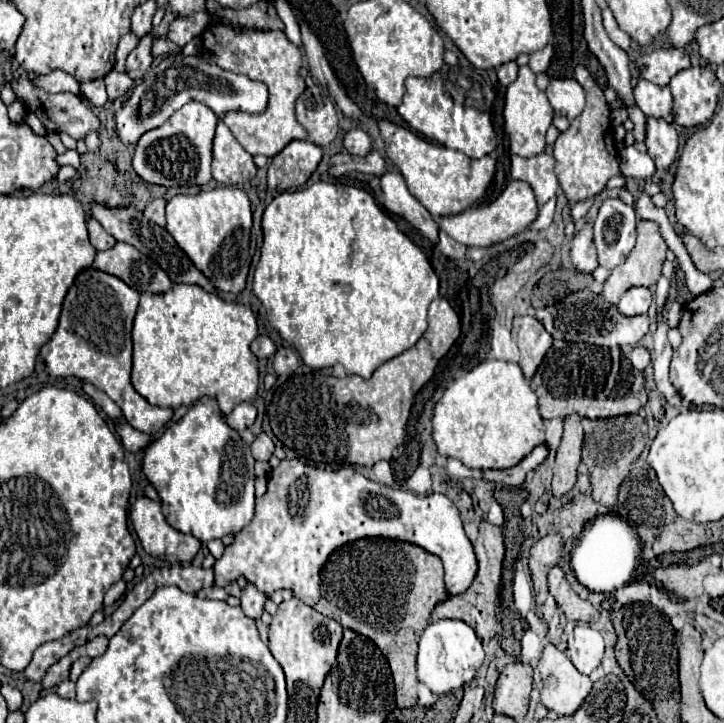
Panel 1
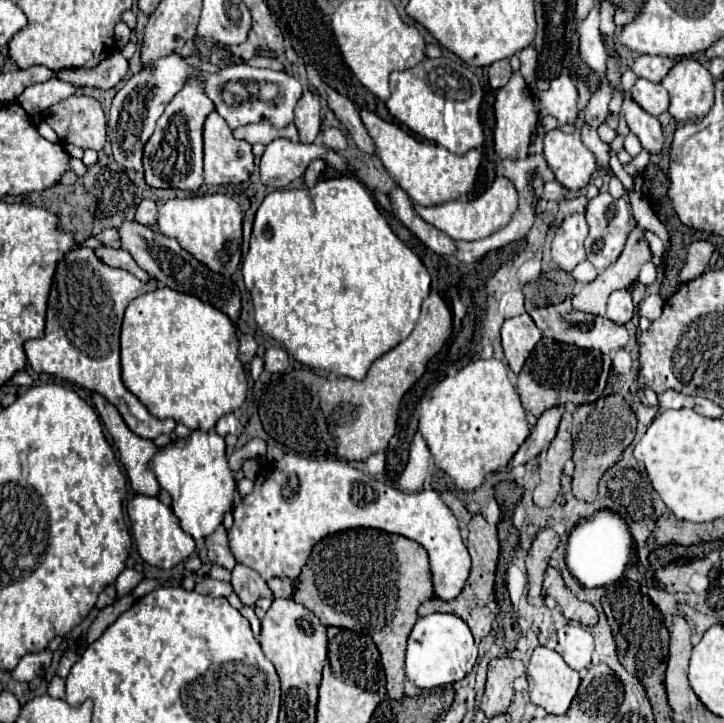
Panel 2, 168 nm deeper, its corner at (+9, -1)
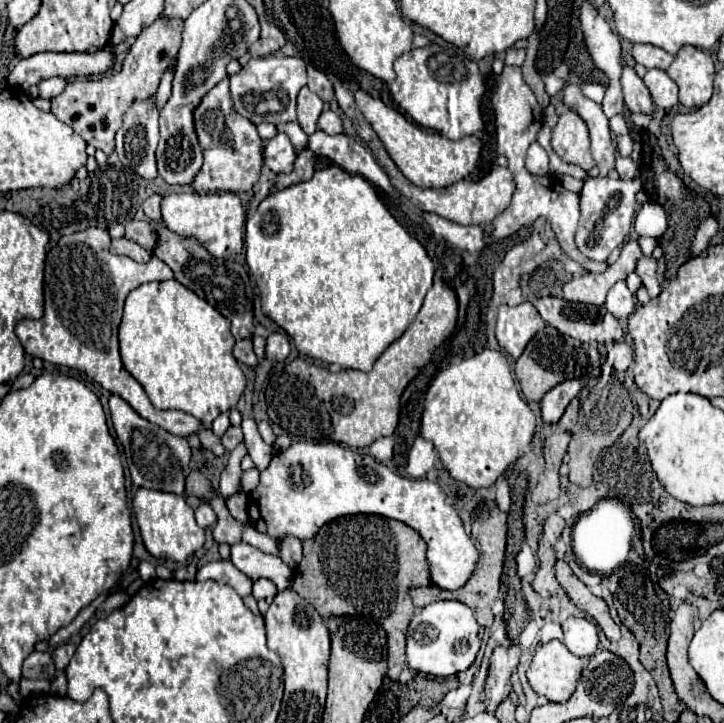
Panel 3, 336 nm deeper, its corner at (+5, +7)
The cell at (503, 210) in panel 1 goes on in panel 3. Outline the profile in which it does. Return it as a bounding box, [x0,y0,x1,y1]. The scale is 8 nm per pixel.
[335,84,515,226]

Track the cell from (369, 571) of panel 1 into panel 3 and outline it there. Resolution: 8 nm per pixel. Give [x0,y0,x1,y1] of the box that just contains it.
[293,514,429,680]

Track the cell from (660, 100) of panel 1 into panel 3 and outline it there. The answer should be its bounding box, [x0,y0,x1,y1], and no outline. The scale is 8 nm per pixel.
[645,68,679,110]

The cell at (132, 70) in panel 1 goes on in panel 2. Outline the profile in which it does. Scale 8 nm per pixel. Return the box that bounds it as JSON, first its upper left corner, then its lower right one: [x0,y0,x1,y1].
[57,52,129,88]

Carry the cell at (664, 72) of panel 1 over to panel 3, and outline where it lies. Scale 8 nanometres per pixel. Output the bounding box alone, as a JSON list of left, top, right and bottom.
[631,44,673,68]

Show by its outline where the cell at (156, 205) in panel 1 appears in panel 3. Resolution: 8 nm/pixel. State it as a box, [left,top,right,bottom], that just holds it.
[143,194,161,222]

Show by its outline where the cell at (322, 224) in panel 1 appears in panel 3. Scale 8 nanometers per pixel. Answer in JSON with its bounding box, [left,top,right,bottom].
[245,166,435,372]

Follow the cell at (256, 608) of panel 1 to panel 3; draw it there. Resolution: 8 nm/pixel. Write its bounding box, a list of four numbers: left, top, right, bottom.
[229,542,293,590]

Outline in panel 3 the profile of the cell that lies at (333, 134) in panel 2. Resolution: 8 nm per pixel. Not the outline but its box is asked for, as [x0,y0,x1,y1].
[317,108,343,134]

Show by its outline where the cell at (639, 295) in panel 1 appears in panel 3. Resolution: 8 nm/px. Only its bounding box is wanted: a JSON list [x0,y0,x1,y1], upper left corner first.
[605,282,635,320]

